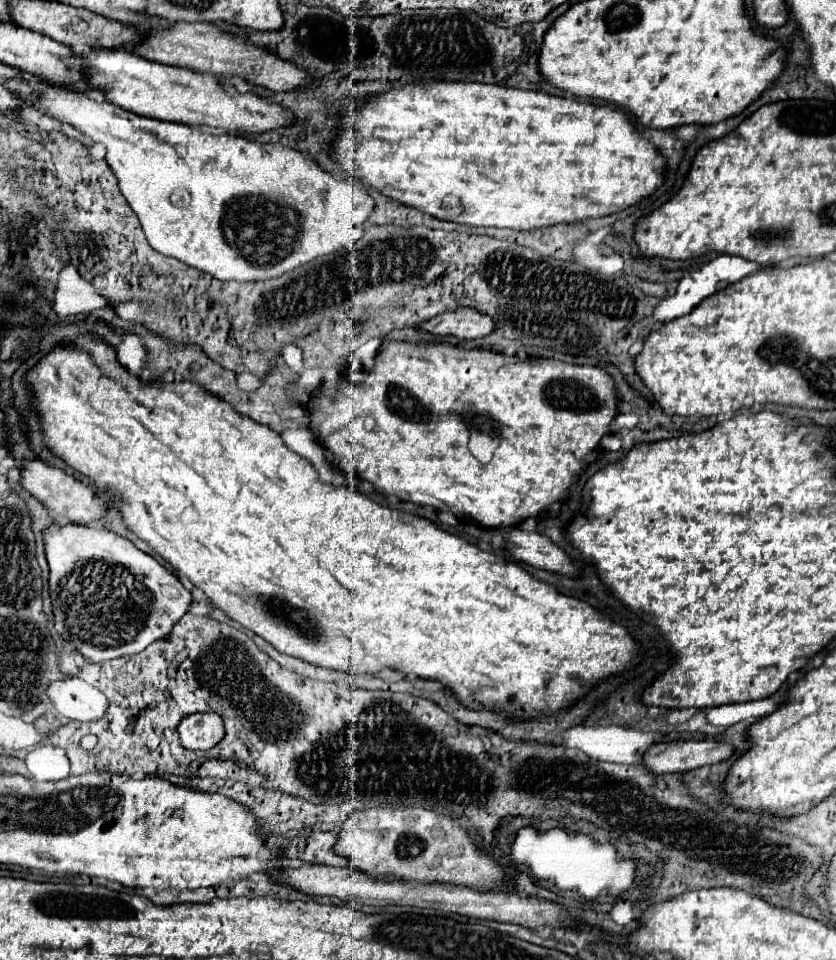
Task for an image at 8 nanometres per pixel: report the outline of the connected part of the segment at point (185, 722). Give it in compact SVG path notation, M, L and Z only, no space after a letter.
M192 713L182 719L178 731L180 731L180 743L186 749L200 749L200 751L212 749L226 735L222 717L216 713Z

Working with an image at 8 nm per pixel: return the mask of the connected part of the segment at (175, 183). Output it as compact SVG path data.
M26 77L22 83L10 81L8 83L14 91L18 91L20 95L24 95L32 105L46 109L52 117L58 119L66 119L70 121L72 127L76 127L78 131L82 131L84 135L92 137L96 143L102 143L108 153L106 153L106 163L110 165L110 169L114 171L120 191L124 195L124 199L128 201L128 205L132 207L132 211L138 215L140 219L140 227L150 243L152 249L156 249L158 253L166 255L166 257L174 257L180 259L182 263L210 273L212 277L220 279L220 281L260 281L260 279L272 279L278 277L286 271L292 271L320 255L328 255L334 251L340 251L342 247L350 247L354 245L358 239L364 237L366 233L366 221L370 217L370 213L374 211L374 199L368 195L368 191L356 181L356 179L336 179L334 175L330 175L328 171L324 171L314 159L310 159L306 153L296 151L292 147L284 147L280 143L258 143L252 139L244 139L240 135L212 135L202 131L200 127L192 127L192 125L182 125L182 123L168 123L168 121L158 121L158 119L150 119L150 117L140 117L136 113L130 113L126 109L120 109L116 105L110 105L108 101L96 101L90 95L82 95L78 91L70 91L68 87L54 87L48 85L40 79L34 77Z

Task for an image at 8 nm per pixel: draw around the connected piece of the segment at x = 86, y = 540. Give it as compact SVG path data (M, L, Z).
M72 523L50 525L44 531L44 543L50 565L50 597L56 631L90 661L108 661L122 655L140 653L150 643L166 637L190 609L192 595L180 583L180 579L154 557L140 551L132 541L112 531Z

